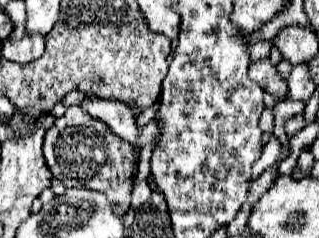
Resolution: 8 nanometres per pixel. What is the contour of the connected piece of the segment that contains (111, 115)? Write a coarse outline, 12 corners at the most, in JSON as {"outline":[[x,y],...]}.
{"outline":[[93,97],[81,103],[117,137],[139,149],[155,147],[159,125],[137,125],[121,101]]}

